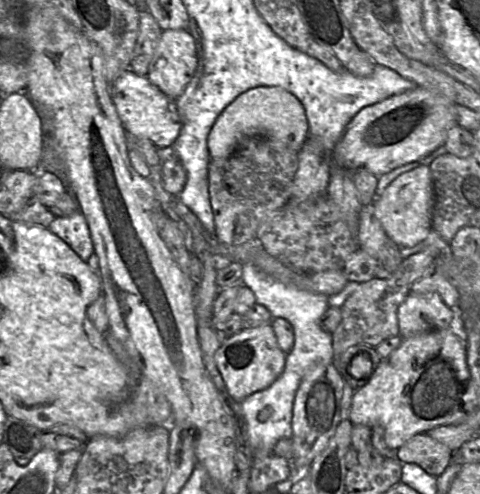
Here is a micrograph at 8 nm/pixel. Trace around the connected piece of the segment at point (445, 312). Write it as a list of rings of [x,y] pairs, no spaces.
[[[409,293],[399,306],[397,317],[399,336],[406,339],[451,327],[454,311],[437,293]]]

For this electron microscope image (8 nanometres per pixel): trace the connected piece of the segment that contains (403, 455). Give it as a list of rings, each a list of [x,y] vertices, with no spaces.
[[[427,433],[414,435],[395,452],[395,456],[403,464],[417,464],[435,477],[449,466],[452,454],[453,451],[449,447]]]

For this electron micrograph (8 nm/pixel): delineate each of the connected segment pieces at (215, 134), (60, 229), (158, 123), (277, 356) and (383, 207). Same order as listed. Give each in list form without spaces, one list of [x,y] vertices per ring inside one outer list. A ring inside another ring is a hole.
[[[256,87],[239,95],[224,109],[208,135],[207,147],[210,159],[225,159],[248,140],[262,138],[282,142],[298,152],[308,130],[304,109],[292,94],[277,87]]]
[[[80,209],[70,216],[55,218],[48,228],[84,262],[94,253],[88,223]]]
[[[131,70],[124,71],[116,78],[109,85],[109,90],[127,134],[147,139],[159,149],[170,150],[181,130],[180,116],[173,100],[153,85],[147,76],[138,75]]]
[[[271,323],[250,329],[241,329],[228,337],[216,352],[216,365],[227,393],[241,403],[249,395],[266,389],[282,374],[286,354],[280,349]]]
[[[420,166],[396,178],[380,197],[374,199],[375,214],[380,221],[386,235],[399,248],[414,247],[422,242],[431,231],[432,211],[434,205],[434,191],[429,168]]]

